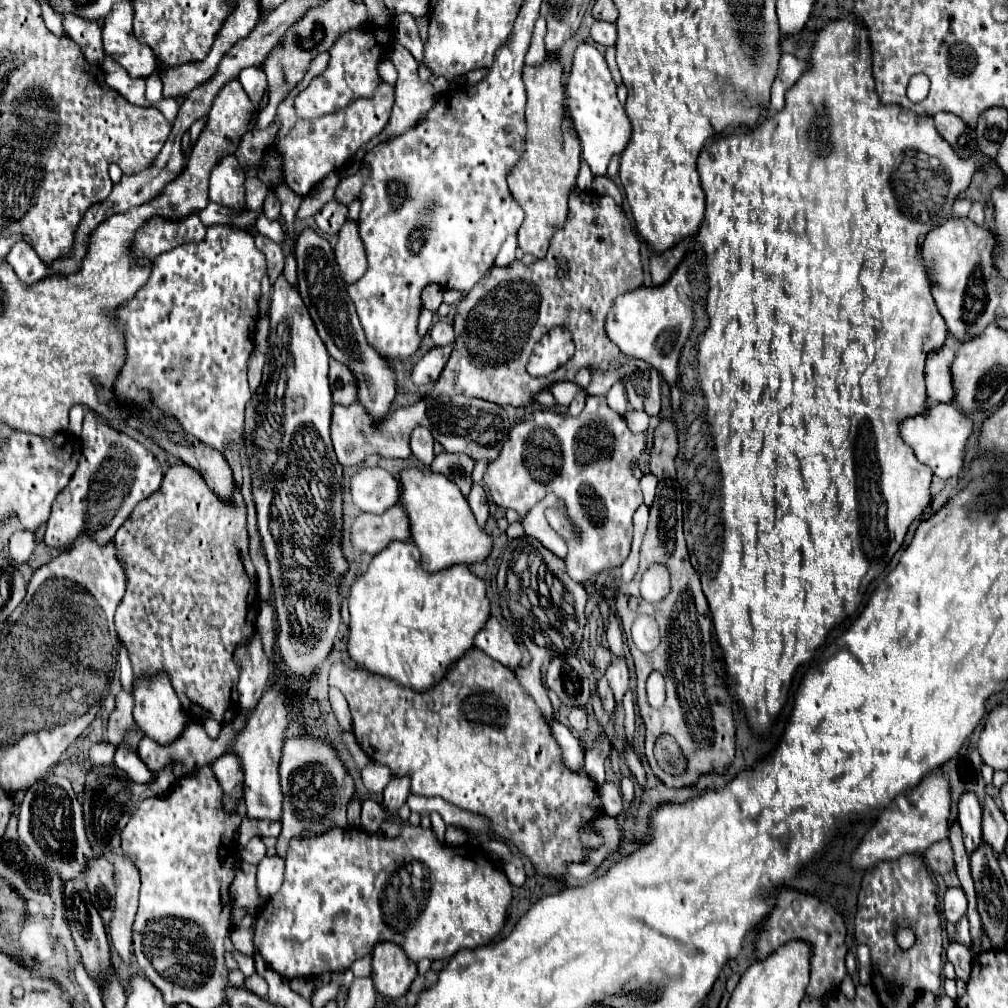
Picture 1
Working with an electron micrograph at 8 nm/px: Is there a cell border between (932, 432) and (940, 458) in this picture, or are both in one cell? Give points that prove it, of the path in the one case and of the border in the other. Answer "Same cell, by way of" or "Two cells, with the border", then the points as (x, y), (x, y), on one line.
Same cell, by way of (940, 445)

